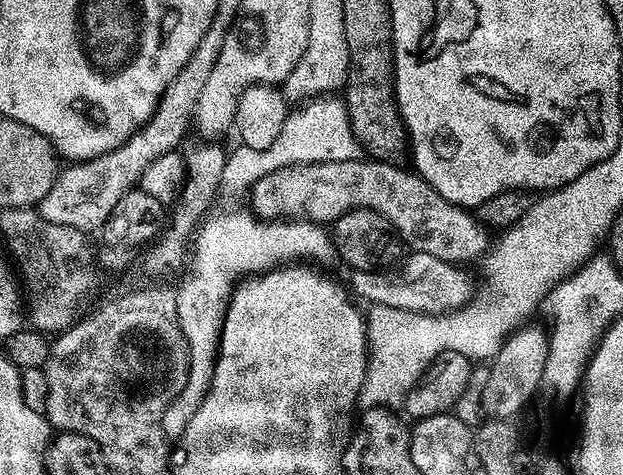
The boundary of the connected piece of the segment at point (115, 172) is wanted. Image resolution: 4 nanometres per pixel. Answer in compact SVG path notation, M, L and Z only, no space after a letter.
M204 38L199 43L189 62L185 62L177 78L173 78L171 85L163 91L154 114L125 143L92 160L68 163L60 171L59 177L53 182L53 190L49 190L49 194L45 194L45 198L37 205L37 210L45 219L57 222L57 226L73 226L88 234L94 233L94 228L95 231L102 229L109 214L113 214L113 206L117 206L126 192L138 185L145 166L176 151L184 143L188 135L187 127L190 129L193 124L197 98L201 98L201 90L205 82L209 82L209 70L213 70L219 61L220 41L211 39Z

